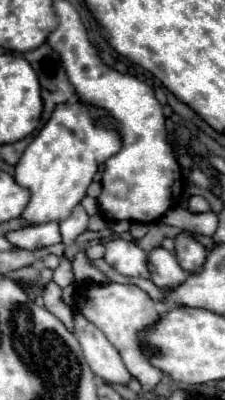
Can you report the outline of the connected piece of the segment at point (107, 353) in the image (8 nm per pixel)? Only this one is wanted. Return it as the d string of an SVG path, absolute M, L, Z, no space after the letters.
M74 313L74 335L80 341L84 357L90 369L106 383L128 383L130 373L122 363L120 353L110 345L110 341L92 325L82 313Z

